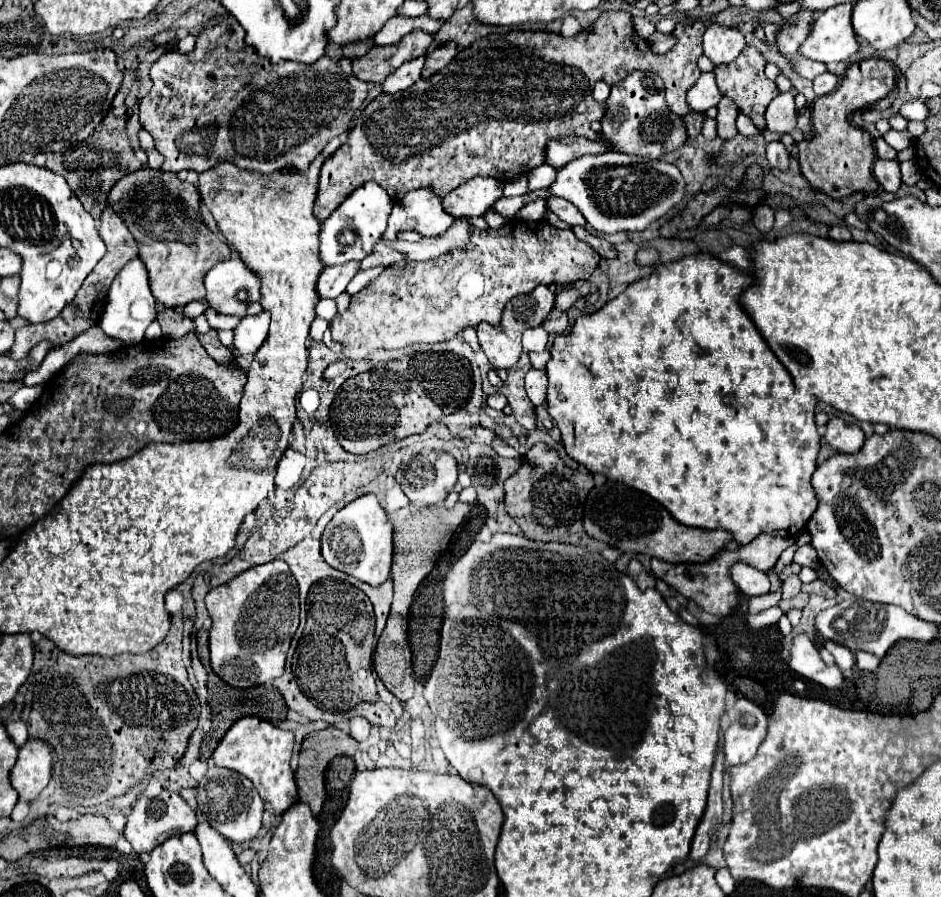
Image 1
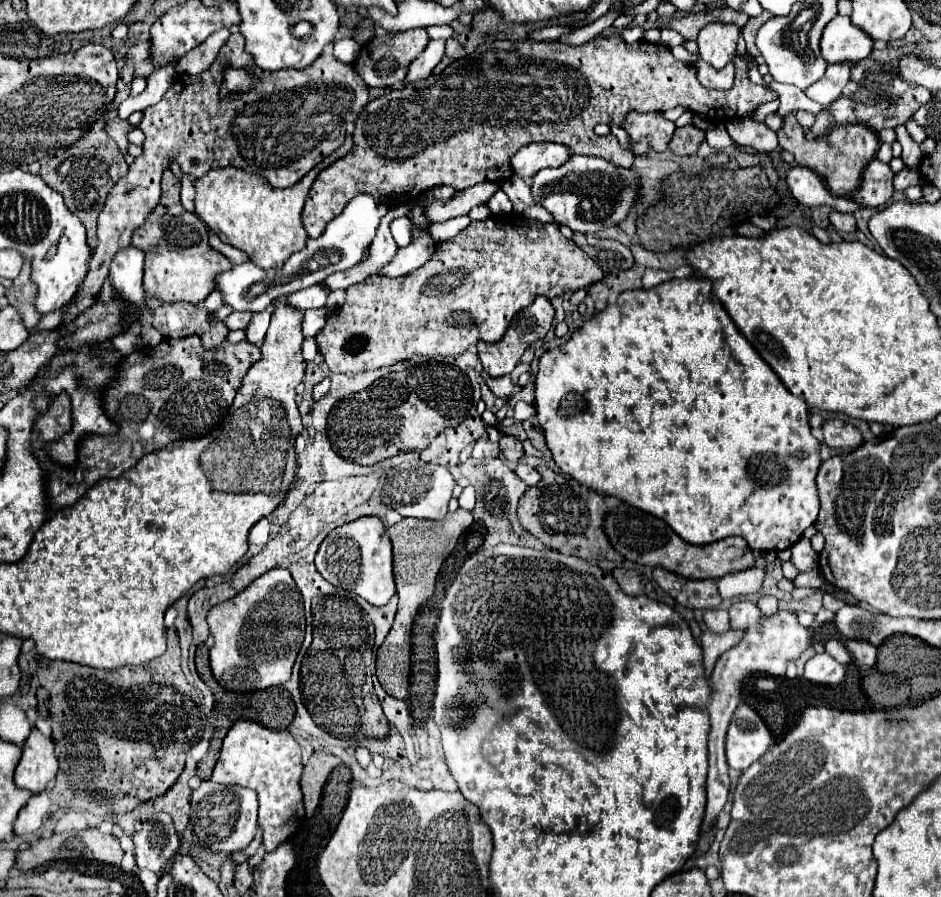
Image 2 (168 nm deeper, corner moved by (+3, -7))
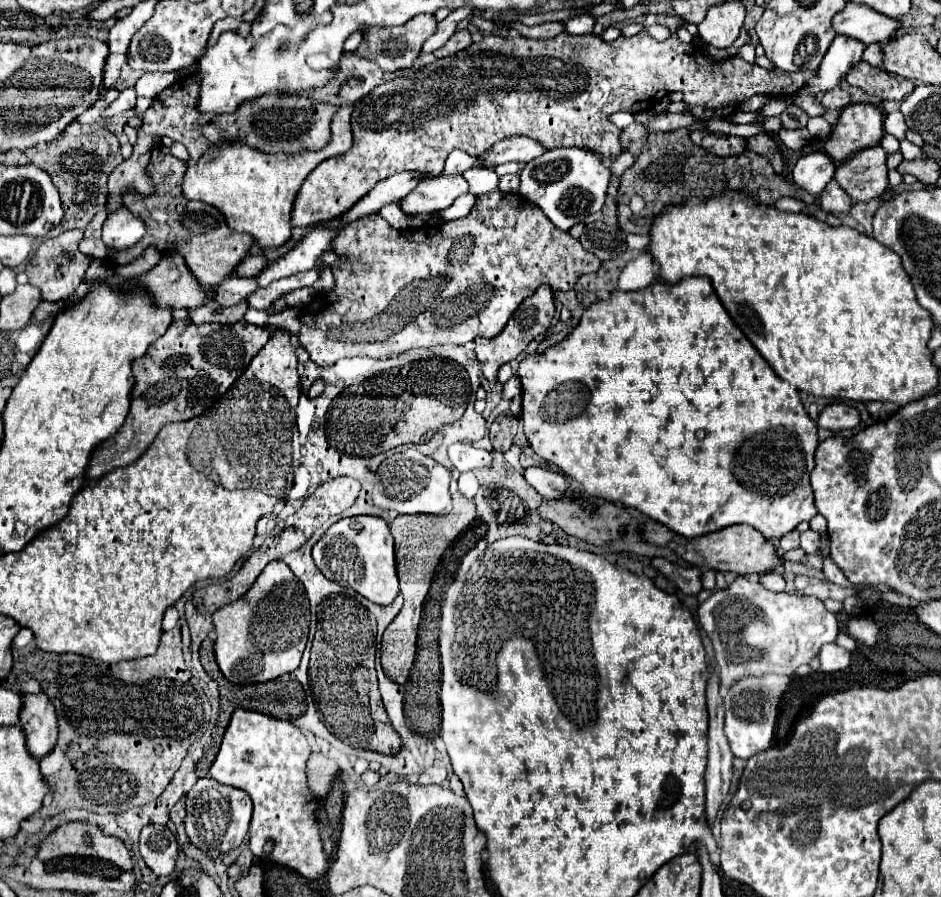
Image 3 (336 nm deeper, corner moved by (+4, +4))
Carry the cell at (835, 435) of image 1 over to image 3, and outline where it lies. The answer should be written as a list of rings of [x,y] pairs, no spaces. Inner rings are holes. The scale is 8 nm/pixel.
[[[830,404],[818,416],[818,426],[834,432],[856,428],[858,424],[860,424],[860,414],[856,408],[848,404]]]

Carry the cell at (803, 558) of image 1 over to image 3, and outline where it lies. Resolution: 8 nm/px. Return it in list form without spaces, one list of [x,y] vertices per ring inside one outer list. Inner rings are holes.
[[[814,530],[802,532],[802,534],[800,534],[800,548],[802,548],[806,554],[818,552],[818,548],[820,548],[820,534],[814,532]]]

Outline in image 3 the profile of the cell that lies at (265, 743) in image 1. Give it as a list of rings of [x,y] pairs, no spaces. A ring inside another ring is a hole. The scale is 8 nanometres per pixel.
[[[234,710],[230,724],[224,732],[220,752],[210,766],[208,776],[242,788],[254,802],[254,814],[250,822],[250,850],[256,858],[262,858],[262,846],[266,840],[274,840],[274,852],[268,860],[288,866],[300,872],[304,878],[320,878],[328,870],[328,856],[322,850],[320,830],[316,824],[318,800],[312,796],[306,784],[306,760],[310,746],[300,728],[288,720],[270,718],[260,712]]]

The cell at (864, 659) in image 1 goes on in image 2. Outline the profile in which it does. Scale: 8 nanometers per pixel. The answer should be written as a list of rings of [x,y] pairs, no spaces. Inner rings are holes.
[[[845,639],[845,647],[849,649],[849,653],[853,655],[853,659],[857,659],[859,663],[873,667],[875,665],[875,655],[877,655],[877,647],[869,641],[861,641],[861,639]]]

